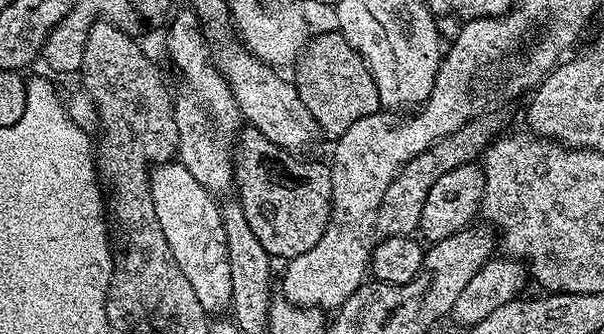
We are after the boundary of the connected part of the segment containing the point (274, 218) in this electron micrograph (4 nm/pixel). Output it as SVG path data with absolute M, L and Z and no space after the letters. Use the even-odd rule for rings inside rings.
M252 127L242 128L235 142L236 200L255 231L255 239L263 243L270 258L288 259L311 251L319 243L331 215L332 168L321 161L308 161L305 155L271 143L267 135Z

